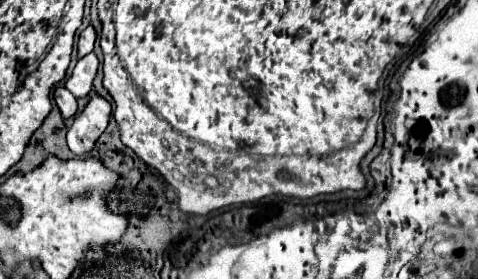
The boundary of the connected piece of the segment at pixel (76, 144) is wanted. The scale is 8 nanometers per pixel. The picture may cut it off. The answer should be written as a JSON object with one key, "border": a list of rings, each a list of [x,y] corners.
{"border":[[[92,95],[88,105],[84,107],[84,111],[74,117],[74,121],[68,129],[68,147],[70,147],[70,151],[78,157],[90,153],[96,139],[108,127],[110,115],[112,115],[110,103],[100,95]]]}

